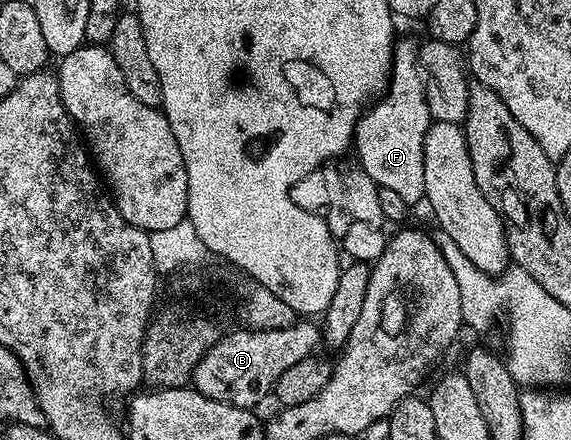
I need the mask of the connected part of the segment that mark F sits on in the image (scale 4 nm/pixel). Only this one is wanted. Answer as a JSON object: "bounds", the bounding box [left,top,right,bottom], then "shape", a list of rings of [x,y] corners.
{"bounds":[355,38,434,204],"shape":[[[408,38],[401,42],[399,39],[392,47],[392,73],[388,76],[388,89],[365,109],[356,126],[355,157],[366,176],[370,176],[376,186],[398,192],[409,204],[422,200],[426,184],[424,136],[432,125],[434,120],[426,104],[417,43]]]}

